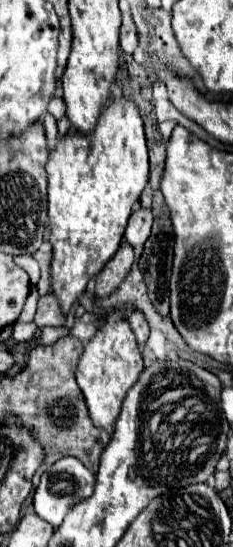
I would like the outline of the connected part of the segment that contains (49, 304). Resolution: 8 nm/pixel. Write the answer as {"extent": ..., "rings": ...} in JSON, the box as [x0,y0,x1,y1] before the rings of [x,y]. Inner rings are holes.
{"extent":[35,293,65,327],"rings":[[[47,293],[39,299],[39,307],[37,307],[37,315],[35,315],[35,323],[37,327],[61,327],[65,325],[65,317],[63,311],[59,309],[59,299],[53,293]]]}

